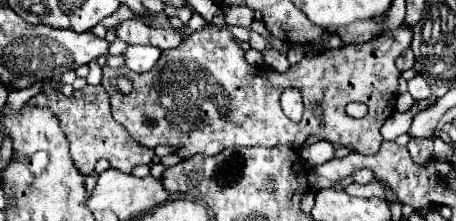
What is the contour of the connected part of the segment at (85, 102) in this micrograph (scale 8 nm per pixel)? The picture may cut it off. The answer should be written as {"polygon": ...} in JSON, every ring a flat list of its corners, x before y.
{"polygon":[[85,85,81,91,73,91,71,97,65,97,57,89,45,89,37,97,33,97,29,101,29,105,47,107,55,113,55,117,59,119,59,123,61,123,61,127,63,127,63,131,71,143,73,161,83,175,93,173,97,159,107,159,111,163,111,167,119,167,119,171,131,173,131,169,135,165,141,165,141,163,149,165,155,157,155,153,149,147,131,139,127,129,111,117,109,95,101,85,97,85,97,87]]}

